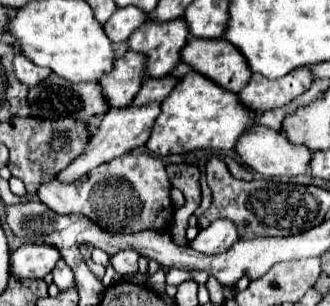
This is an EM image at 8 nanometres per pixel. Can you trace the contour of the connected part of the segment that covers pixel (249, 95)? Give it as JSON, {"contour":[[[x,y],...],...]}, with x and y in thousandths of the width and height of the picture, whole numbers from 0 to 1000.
{"contour":[[[924,216],[839,261],[809,261],[791,242],[767,242],[755,275],[718,314],[748,359],[797,373],[809,359],[833,359],[876,340],[888,320],[930,301],[942,268],[948,242]]]}

